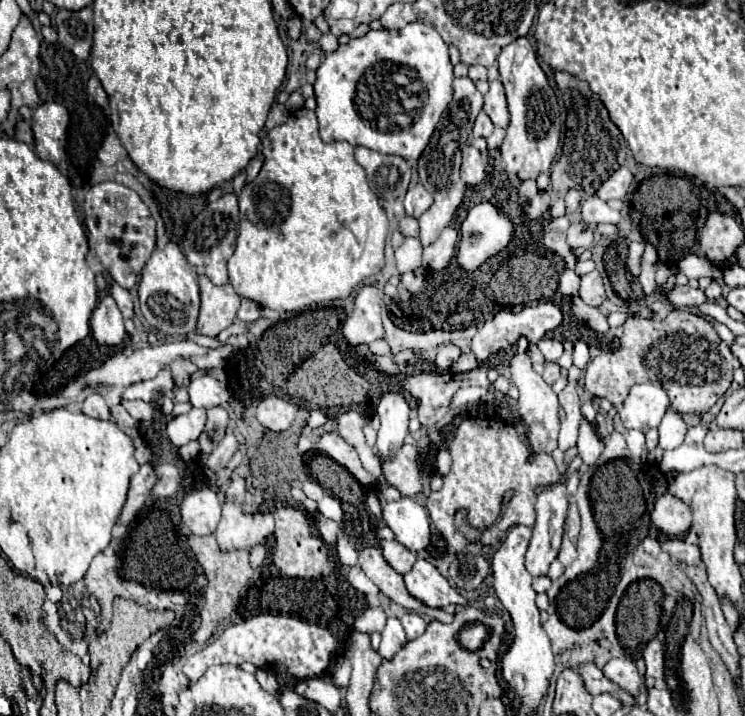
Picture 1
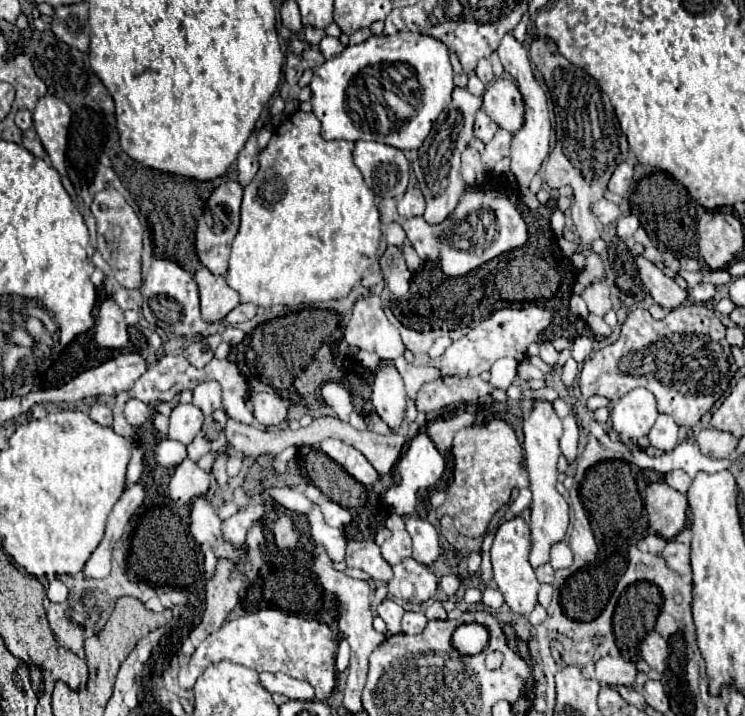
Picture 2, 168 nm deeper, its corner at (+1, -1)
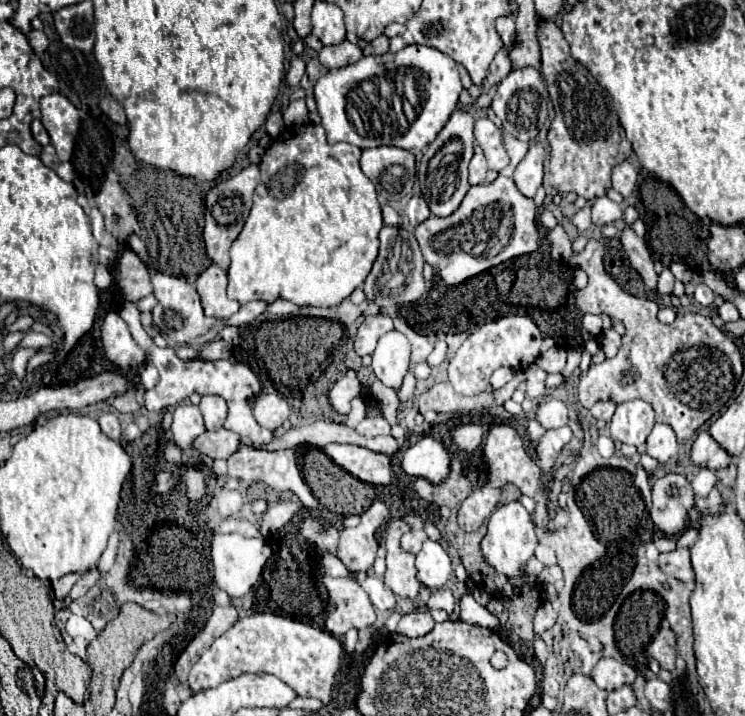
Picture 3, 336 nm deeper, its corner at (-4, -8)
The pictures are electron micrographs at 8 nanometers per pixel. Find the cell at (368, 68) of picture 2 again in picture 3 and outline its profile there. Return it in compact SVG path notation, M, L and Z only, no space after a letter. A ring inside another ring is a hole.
M406 45L398 53L364 55L352 65L330 69L314 85L318 113L330 145L344 141L360 149L394 145L406 151L424 149L436 139L456 109L460 91L462 83L454 59L428 45ZM398 99L412 107L410 115L398 109Z

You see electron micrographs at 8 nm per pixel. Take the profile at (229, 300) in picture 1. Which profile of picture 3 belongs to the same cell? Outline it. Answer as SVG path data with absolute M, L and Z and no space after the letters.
M214 263L196 279L196 289L200 293L206 317L228 319L240 309L238 301L228 299L226 285L228 285L226 271L218 269L218 265Z

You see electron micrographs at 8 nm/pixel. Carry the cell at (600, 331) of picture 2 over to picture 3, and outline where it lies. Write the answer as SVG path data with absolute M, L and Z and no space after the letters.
M606 329L600 333L598 343L600 343L602 351L606 353L606 357L614 357L620 349L620 335L614 329Z

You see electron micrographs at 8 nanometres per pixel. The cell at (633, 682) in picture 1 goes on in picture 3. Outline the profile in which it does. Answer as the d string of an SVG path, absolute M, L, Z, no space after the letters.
M600 659L590 677L600 689L614 691L622 685L632 685L636 679L636 671L628 663L620 663L616 659Z

